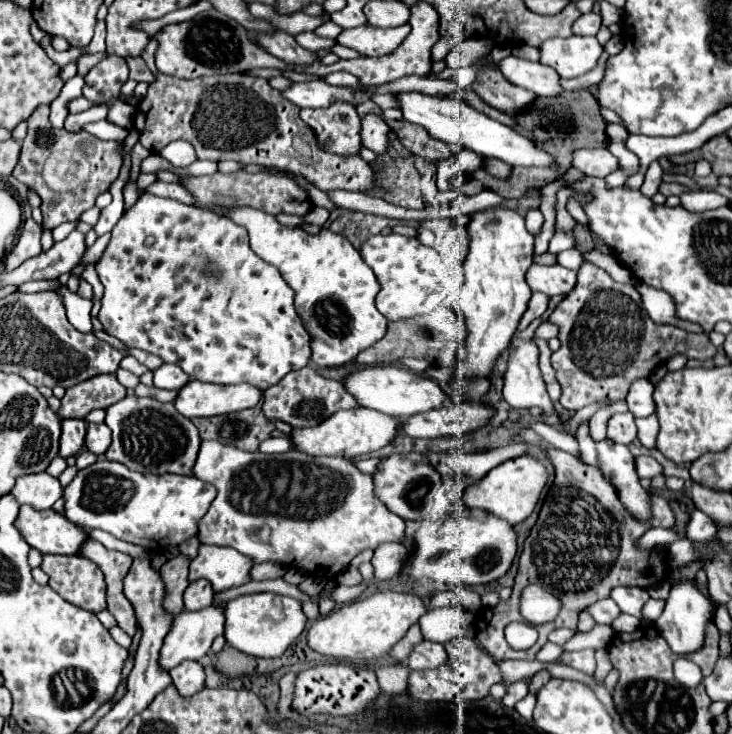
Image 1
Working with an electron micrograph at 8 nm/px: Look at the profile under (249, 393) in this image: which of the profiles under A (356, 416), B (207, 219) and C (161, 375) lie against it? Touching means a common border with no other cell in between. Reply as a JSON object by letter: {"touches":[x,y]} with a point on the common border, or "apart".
{"A":"apart","B":{"touches":[228,384]},"C":{"touches":[184,384]}}

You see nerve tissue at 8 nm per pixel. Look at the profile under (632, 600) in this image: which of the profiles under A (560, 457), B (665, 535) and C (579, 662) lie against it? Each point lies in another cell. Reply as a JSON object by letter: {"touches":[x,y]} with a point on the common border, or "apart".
{"A":{"touches":[627,586]},"B":"apart","C":"apart"}

